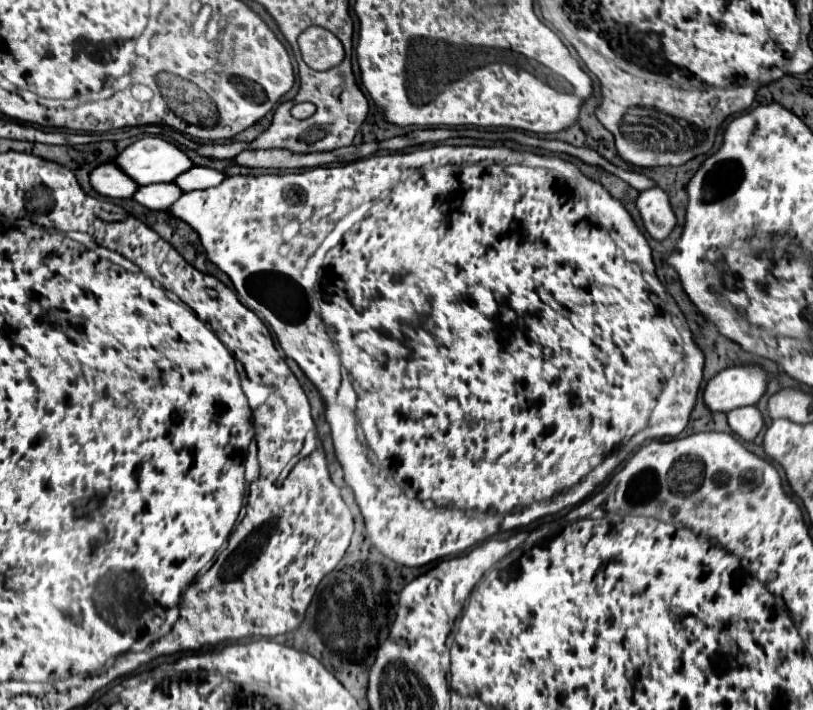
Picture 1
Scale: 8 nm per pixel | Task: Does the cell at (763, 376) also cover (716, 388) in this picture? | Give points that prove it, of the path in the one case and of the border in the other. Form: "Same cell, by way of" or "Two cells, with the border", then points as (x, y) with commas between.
Same cell, by way of (740, 383)

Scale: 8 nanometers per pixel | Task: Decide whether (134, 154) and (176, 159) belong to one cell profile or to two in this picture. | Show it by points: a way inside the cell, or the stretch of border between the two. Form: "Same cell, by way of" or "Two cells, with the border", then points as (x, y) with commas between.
Same cell, by way of (155, 158)

